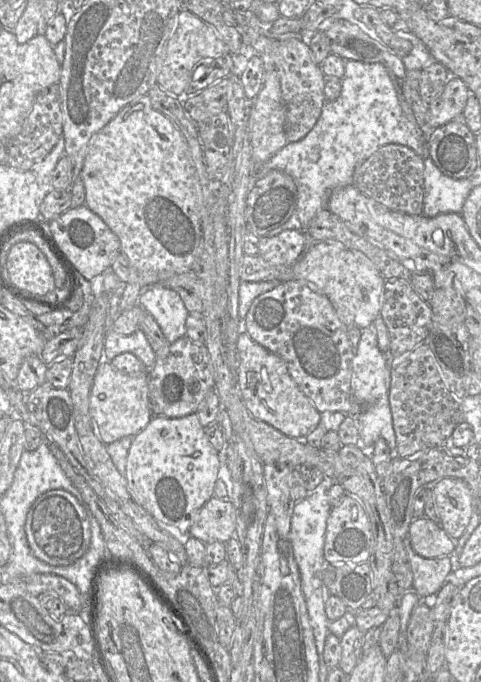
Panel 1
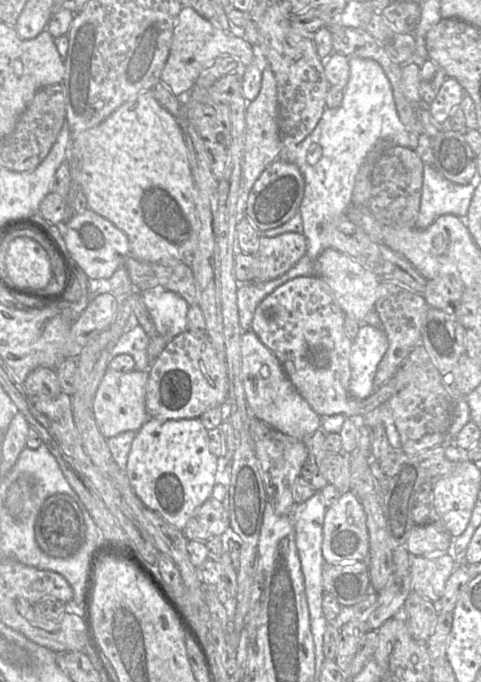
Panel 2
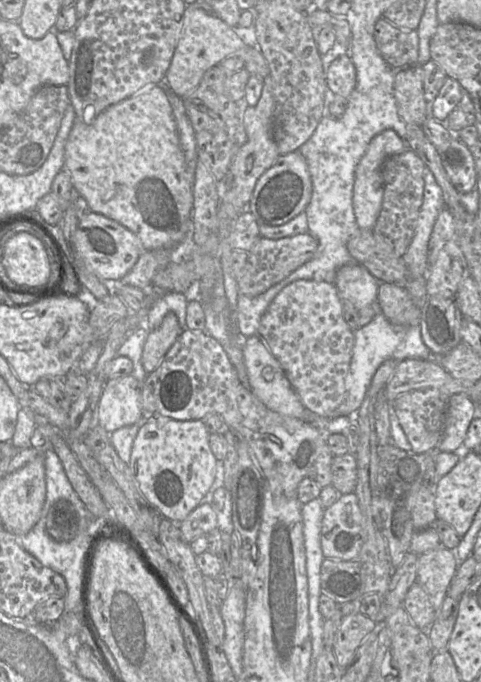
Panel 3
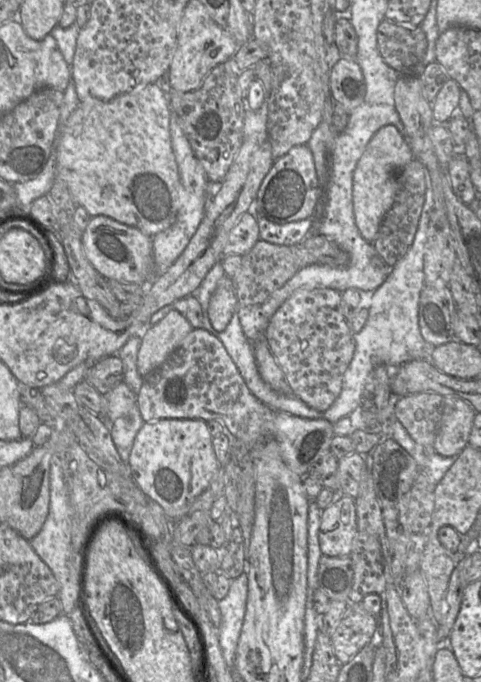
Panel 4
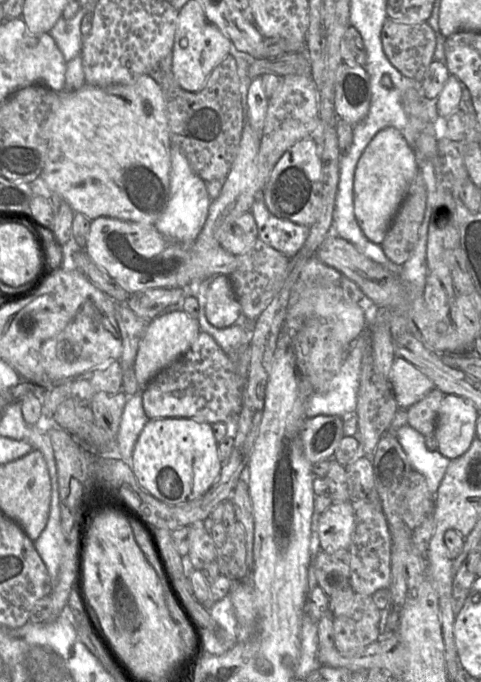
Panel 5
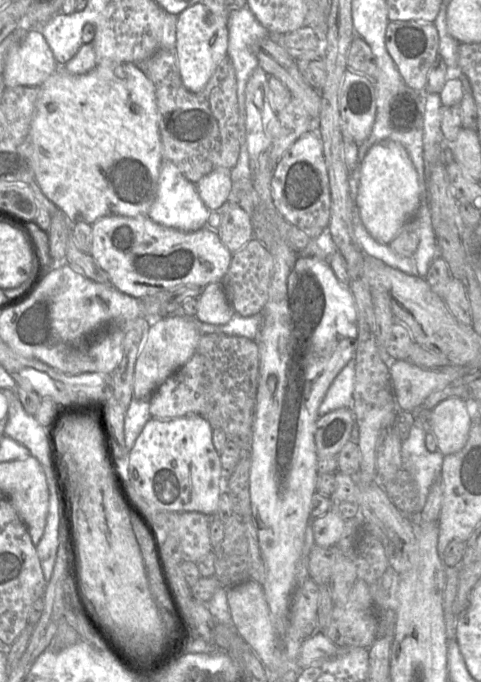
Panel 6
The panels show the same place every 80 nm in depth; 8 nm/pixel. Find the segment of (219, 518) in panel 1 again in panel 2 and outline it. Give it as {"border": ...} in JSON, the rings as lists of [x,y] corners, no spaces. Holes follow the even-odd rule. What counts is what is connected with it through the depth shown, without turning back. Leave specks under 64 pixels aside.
{"border":[[[210,497],[187,522],[183,533],[188,540],[207,541],[221,536],[229,527],[229,512],[222,502]]]}

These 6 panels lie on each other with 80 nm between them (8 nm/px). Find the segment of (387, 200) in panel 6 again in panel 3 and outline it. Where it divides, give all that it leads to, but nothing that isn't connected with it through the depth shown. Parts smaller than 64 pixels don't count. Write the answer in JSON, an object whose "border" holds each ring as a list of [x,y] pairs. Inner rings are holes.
{"border":[[[393,129],[382,131],[369,143],[357,165],[353,186],[353,210],[356,223],[361,230],[373,230],[381,211],[384,194],[381,168],[384,162],[390,156],[400,154],[406,149],[408,149],[407,142],[401,139]]]}

